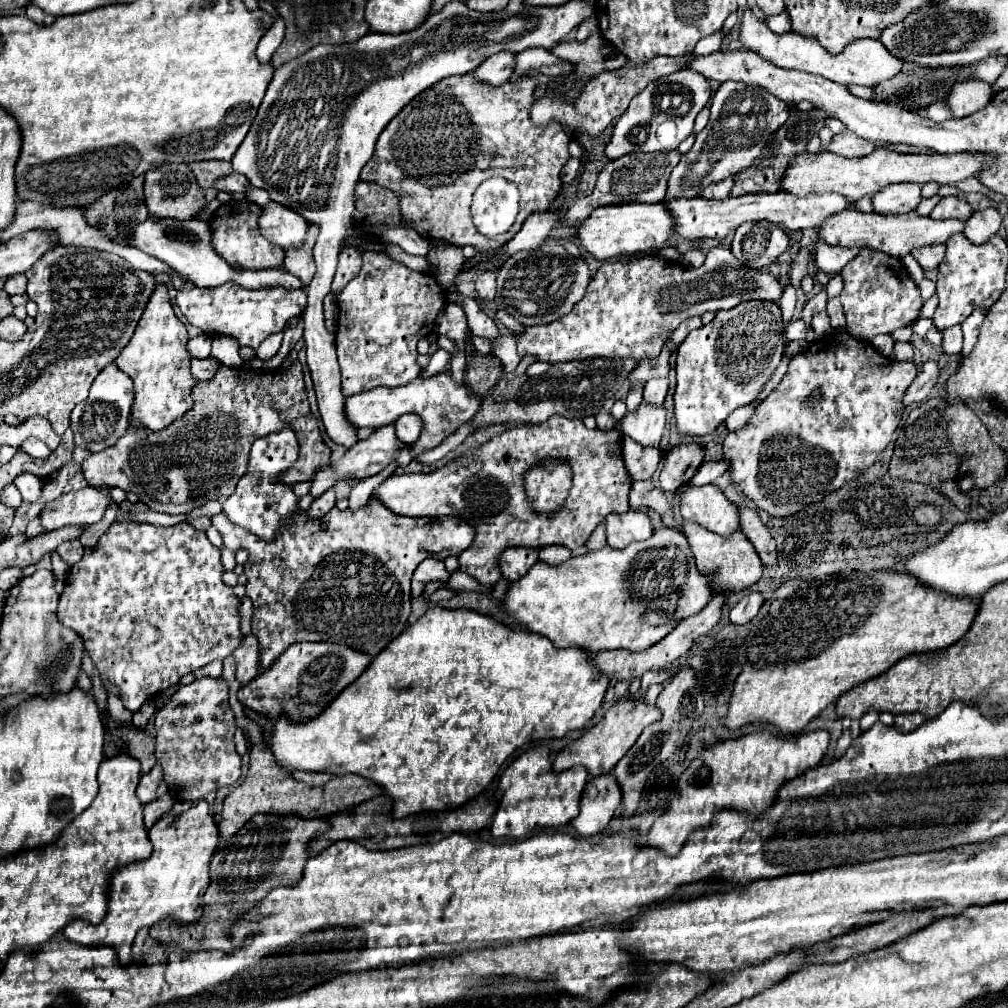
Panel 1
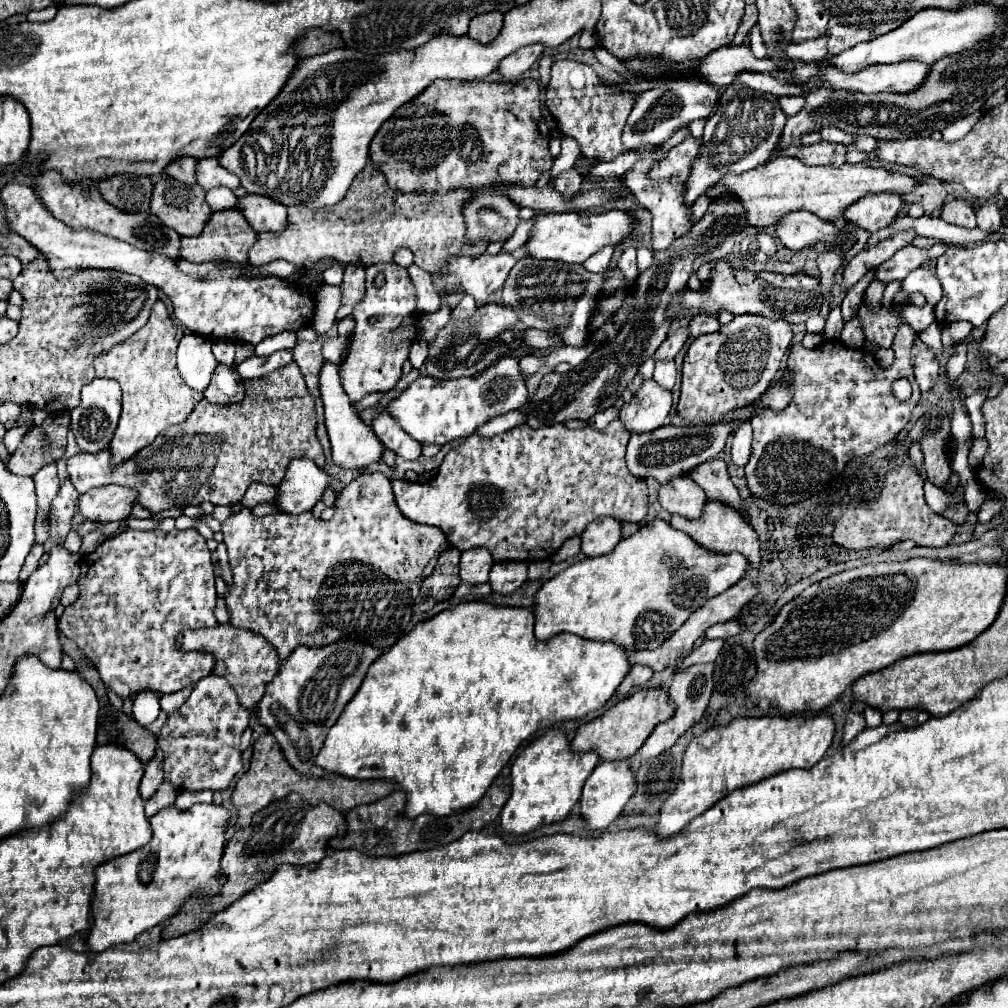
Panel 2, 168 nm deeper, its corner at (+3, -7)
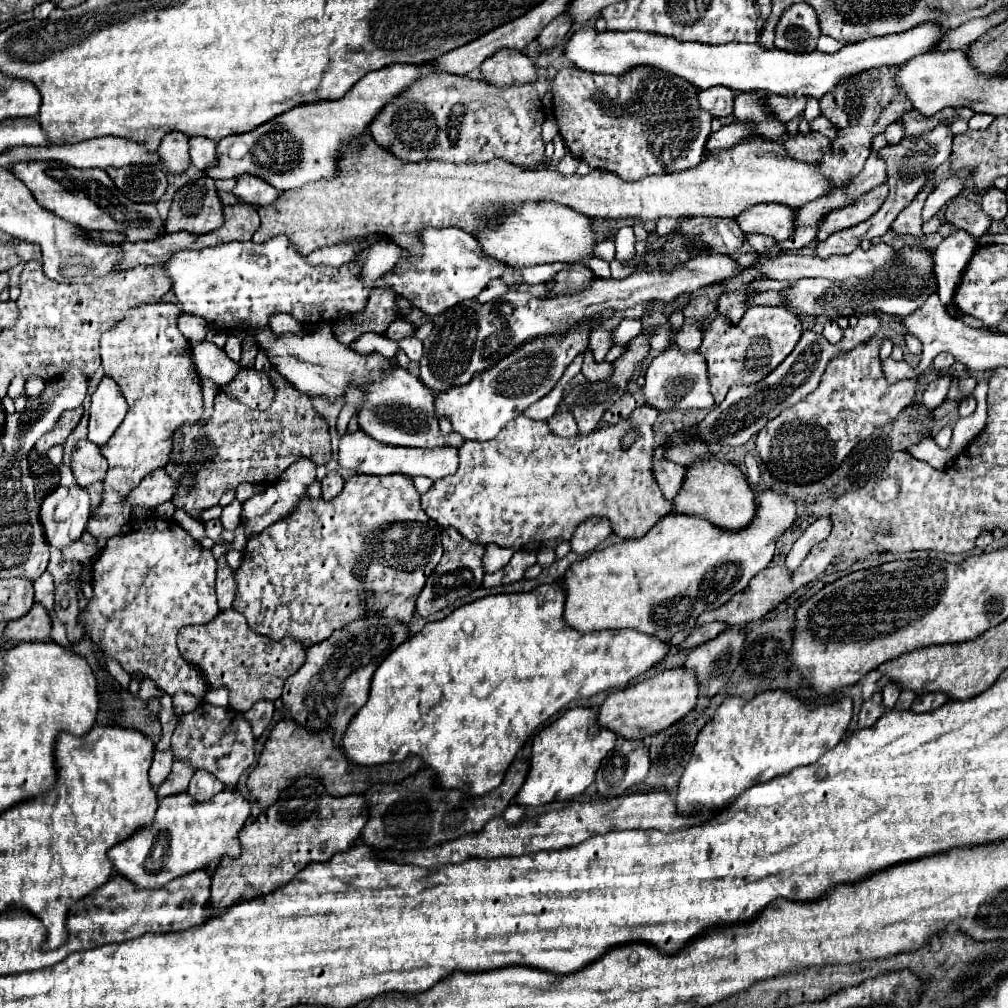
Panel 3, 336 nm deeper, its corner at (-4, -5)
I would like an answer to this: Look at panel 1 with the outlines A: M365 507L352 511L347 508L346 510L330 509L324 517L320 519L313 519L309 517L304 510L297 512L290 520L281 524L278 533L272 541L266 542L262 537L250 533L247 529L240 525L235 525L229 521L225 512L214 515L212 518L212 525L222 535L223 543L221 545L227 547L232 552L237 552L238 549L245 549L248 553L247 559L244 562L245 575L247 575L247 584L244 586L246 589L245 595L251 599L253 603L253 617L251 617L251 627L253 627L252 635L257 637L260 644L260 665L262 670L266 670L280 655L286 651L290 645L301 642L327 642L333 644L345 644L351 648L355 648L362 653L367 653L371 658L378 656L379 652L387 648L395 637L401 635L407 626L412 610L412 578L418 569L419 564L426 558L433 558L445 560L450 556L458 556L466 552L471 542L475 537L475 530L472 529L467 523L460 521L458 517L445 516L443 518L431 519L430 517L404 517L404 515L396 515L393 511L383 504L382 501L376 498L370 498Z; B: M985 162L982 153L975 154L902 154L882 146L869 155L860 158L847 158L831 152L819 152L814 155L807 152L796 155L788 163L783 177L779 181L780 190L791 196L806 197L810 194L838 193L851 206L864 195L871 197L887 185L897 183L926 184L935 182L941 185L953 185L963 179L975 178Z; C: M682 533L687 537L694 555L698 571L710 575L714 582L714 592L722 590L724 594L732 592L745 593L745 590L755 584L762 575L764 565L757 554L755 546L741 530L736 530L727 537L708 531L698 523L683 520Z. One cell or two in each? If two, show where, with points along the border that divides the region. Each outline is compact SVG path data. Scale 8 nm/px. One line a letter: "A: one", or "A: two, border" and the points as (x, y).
A: one
B: one
C: one

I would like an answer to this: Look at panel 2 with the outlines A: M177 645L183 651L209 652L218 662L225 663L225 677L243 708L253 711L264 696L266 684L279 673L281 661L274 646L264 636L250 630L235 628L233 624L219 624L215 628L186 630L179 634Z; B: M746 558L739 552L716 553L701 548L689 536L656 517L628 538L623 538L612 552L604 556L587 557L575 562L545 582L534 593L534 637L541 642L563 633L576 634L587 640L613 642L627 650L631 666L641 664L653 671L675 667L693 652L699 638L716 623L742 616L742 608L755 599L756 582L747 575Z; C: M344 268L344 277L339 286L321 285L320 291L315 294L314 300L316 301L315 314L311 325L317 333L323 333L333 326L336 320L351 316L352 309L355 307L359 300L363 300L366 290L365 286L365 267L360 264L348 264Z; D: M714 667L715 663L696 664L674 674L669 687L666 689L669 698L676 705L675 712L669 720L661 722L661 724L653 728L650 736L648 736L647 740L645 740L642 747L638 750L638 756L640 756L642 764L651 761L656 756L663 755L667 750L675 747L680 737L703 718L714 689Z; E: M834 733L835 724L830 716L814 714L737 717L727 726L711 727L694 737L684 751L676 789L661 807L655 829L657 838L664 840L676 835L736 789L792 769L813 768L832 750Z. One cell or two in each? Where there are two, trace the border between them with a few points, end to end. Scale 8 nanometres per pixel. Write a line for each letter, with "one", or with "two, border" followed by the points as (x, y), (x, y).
A: one
B: two, border (746, 575), (709, 598), (660, 645), (653, 649), (635, 650), (628, 654)
C: two, border (339, 286), (340, 301), (335, 313), (337, 319)
D: one
E: one

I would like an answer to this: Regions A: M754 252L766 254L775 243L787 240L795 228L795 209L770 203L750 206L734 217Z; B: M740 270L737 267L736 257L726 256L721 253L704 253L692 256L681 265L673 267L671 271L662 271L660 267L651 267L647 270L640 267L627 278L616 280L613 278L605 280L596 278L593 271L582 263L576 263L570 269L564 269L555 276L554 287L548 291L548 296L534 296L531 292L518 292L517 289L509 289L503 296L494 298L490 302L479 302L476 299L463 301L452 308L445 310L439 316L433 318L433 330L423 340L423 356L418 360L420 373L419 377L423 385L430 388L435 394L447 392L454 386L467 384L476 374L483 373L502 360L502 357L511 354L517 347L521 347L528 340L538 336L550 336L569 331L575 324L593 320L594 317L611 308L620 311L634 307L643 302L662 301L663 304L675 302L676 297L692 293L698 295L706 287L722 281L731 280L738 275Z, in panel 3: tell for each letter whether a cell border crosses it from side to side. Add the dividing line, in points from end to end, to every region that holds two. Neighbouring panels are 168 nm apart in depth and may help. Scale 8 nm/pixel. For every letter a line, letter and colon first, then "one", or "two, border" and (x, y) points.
A: two, border (744, 234), (749, 232), (768, 234), (776, 242)
B: two, border (596, 279), (586, 288), (580, 289), (577, 292), (557, 292), (549, 295)

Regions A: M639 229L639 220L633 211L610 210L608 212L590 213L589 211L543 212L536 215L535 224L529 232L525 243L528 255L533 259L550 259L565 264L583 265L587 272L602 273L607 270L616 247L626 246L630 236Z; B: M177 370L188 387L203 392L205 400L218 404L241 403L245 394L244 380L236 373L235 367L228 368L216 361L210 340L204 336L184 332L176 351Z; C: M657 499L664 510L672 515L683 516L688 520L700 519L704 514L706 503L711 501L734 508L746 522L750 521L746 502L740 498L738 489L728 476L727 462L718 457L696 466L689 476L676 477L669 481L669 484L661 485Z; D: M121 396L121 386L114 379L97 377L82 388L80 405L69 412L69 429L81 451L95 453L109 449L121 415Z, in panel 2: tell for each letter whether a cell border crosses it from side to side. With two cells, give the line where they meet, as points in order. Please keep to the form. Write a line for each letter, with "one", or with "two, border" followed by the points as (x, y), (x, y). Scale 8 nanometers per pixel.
A: two, border (615, 247), (606, 245), (593, 254), (583, 265)
B: two, border (218, 362), (210, 377), (203, 391)
C: two, border (689, 474), (703, 490), (708, 501)
D: one

